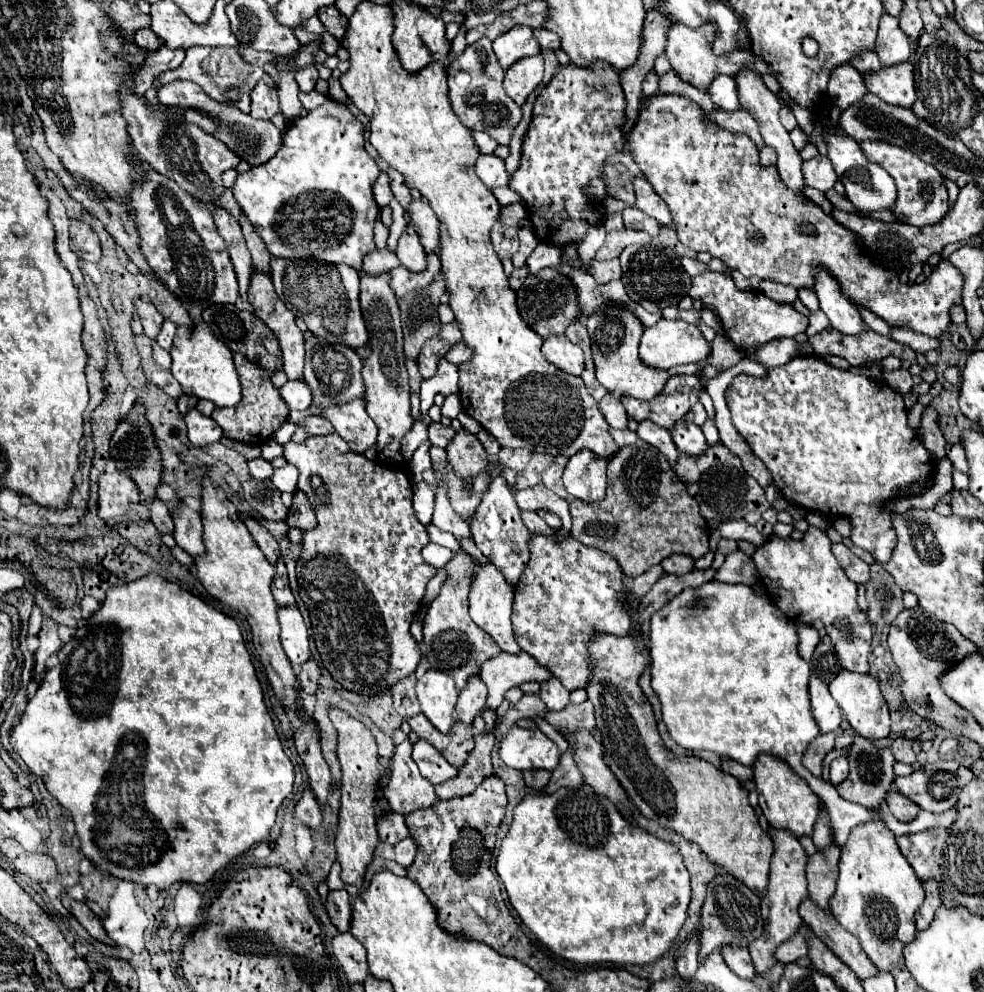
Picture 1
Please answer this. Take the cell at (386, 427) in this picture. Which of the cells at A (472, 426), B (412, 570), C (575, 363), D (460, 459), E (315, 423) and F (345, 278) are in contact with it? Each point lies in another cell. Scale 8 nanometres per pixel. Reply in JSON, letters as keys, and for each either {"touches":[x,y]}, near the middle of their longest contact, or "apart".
{"A":"apart","B":{"touches":[389,464]},"C":"apart","D":"apart","E":"apart","F":{"touches":[360,308]}}

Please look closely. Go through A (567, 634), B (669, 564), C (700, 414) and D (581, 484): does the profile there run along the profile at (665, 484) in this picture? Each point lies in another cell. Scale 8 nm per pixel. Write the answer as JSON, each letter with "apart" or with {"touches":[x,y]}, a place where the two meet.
{"A":{"touches":[601,551]},"B":{"touches":[678,553]},"C":"apart","D":{"touches":[605,490]}}

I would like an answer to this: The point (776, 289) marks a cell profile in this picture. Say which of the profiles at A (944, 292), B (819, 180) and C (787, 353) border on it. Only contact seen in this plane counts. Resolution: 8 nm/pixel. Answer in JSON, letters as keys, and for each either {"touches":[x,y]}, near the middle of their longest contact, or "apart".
{"A":{"touches":[780,282]},"B":"apart","C":"apart"}

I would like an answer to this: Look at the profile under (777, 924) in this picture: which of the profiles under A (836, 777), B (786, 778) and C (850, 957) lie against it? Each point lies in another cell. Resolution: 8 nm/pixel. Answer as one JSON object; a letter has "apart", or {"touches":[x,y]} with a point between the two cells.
{"A":"apart","B":{"touches":[785,829]},"C":{"touches":[798,911]}}

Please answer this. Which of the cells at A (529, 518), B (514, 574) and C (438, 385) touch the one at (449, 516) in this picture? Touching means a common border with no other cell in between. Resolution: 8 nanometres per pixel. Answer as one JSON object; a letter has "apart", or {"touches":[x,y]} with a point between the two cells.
{"A":"apart","B":{"touches":[469,529]},"C":"apart"}

